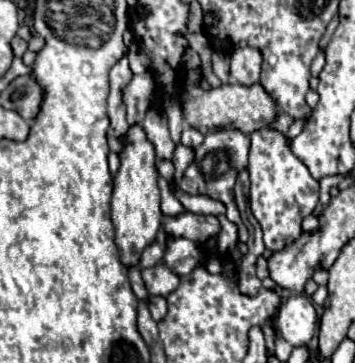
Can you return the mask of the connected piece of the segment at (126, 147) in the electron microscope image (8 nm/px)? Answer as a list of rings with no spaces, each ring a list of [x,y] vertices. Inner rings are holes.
[[[142,124],[128,128],[122,140],[120,168],[114,176],[112,192],[112,222],[116,228],[116,244],[120,248],[120,258],[124,266],[138,264],[142,250],[156,240],[158,228],[161,228],[160,188],[158,188],[158,168],[154,144],[146,138]]]

